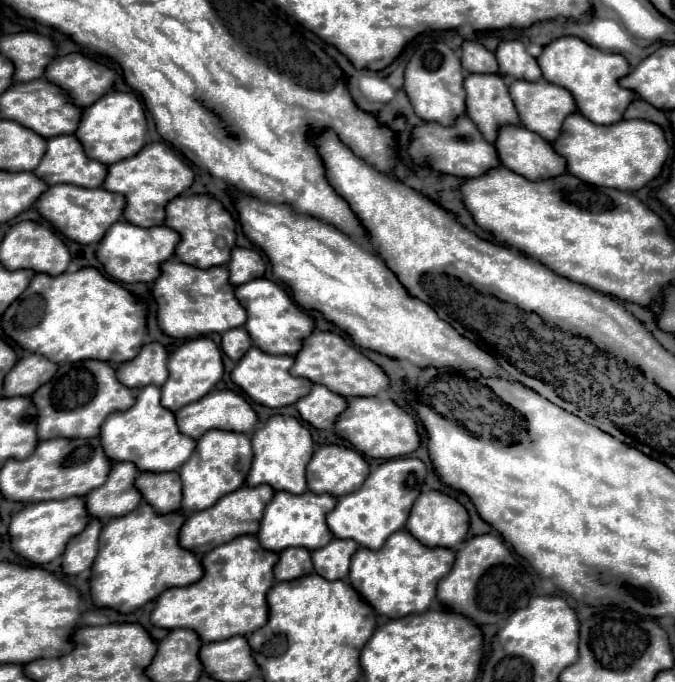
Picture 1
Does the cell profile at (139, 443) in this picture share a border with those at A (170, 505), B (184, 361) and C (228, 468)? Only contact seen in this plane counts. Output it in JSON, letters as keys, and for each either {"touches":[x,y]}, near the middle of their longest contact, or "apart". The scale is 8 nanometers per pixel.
{"A":{"touches":[158,472]},"B":{"touches":[164,406]},"C":{"touches":[188,456]}}

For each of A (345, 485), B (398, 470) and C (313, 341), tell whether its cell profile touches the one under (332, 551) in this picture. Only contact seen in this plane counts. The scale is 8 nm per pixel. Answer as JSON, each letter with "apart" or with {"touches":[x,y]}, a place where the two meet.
{"A":"apart","B":{"touches":[348,538]},"C":"apart"}

